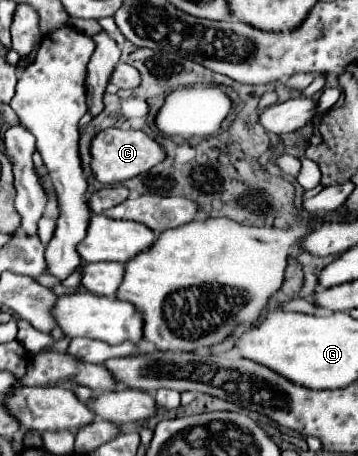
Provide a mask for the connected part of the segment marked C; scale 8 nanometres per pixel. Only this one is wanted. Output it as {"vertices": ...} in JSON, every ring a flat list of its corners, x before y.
{"vertices":[[106,128,94,136,90,144,90,156,92,156,90,168,92,168,94,178,102,184,118,184,142,172,148,172,152,166,162,162,164,150,146,132,130,130,130,128]]}

